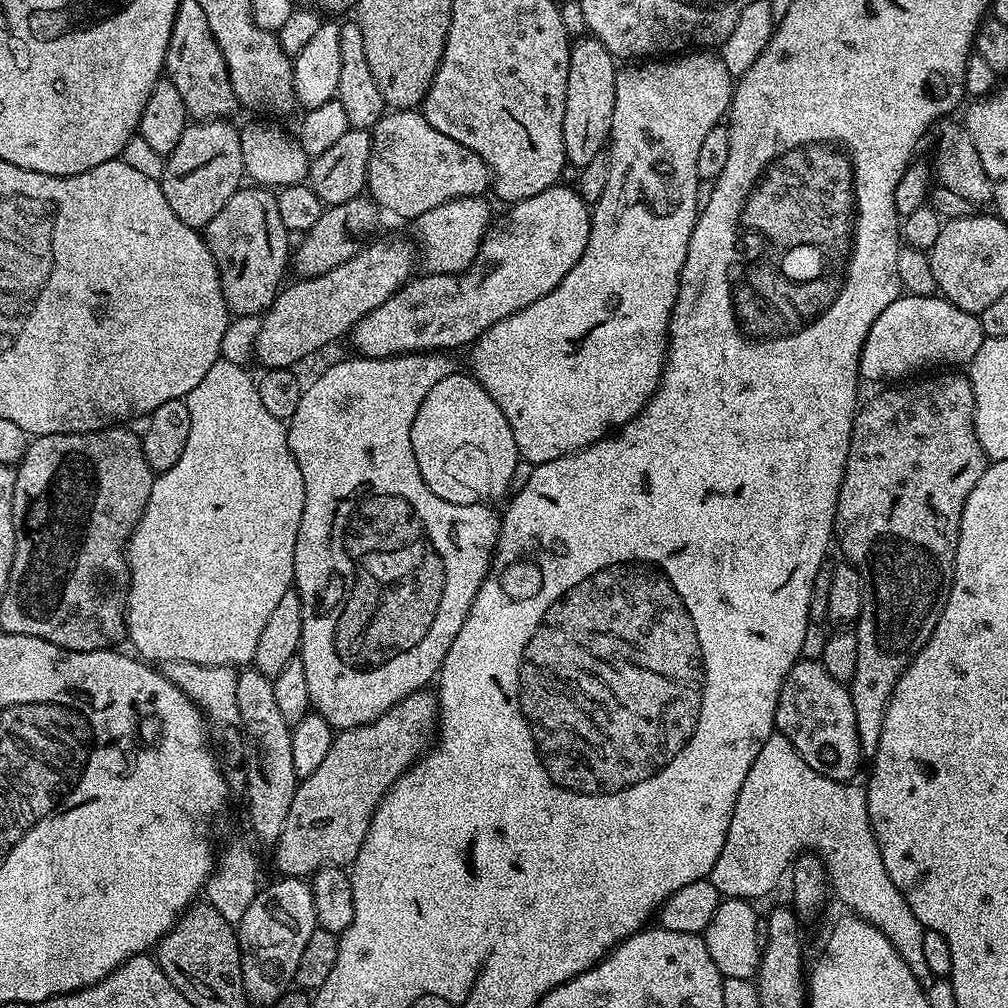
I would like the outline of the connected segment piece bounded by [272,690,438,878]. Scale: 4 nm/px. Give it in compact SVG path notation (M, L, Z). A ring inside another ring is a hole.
M421 690L390 706L374 722L337 731L318 770L296 785L286 826L274 845L272 860L279 875L308 878L321 868L351 865L370 830L374 810L396 779L429 751L437 724L437 693Z

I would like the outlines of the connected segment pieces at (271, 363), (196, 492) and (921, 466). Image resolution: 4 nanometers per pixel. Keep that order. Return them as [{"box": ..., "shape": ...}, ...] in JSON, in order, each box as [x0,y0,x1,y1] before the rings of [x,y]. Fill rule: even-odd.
[{"box":[254,239,418,369],"shape":[[[373,239],[371,243],[360,249],[342,266],[334,266],[321,276],[310,276],[297,279],[297,284],[281,287],[276,301],[263,313],[260,321],[260,333],[257,334],[254,356],[264,363],[265,369],[269,368],[292,368],[299,360],[315,354],[319,348],[335,342],[339,336],[347,337],[352,327],[359,320],[366,318],[370,310],[378,310],[382,302],[386,302],[404,284],[408,283],[413,275],[412,267],[418,264],[418,252],[408,240],[379,240]]]},{"box":[126,359,306,666],"shape":[[[218,359],[210,371],[190,390],[186,398],[190,410],[190,438],[186,438],[186,450],[182,450],[182,458],[174,462],[153,479],[150,498],[146,502],[146,510],[140,523],[132,531],[132,537],[126,542],[128,558],[128,574],[130,583],[126,593],[126,636],[136,649],[137,657],[148,662],[167,662],[181,660],[191,664],[206,666],[248,666],[252,664],[254,650],[258,646],[258,638],[262,634],[266,622],[270,618],[274,606],[278,606],[282,594],[286,594],[294,584],[294,542],[298,542],[298,526],[302,522],[302,510],[306,502],[306,490],[302,470],[298,470],[298,462],[288,445],[288,429],[285,421],[274,418],[256,389],[257,381],[252,380],[245,365],[235,365],[224,359]]]},{"box":[834,375,986,758],"shape":[[[967,375],[964,376],[936,376],[933,380],[920,380],[917,384],[908,384],[912,382],[904,382],[899,386],[888,386],[885,392],[880,392],[868,405],[861,407],[856,413],[856,421],[852,424],[852,437],[850,438],[850,450],[846,458],[846,470],[842,478],[842,486],[838,494],[838,502],[836,503],[836,527],[834,529],[834,540],[838,545],[840,543],[840,552],[845,561],[851,564],[856,572],[860,575],[862,581],[862,591],[864,593],[864,601],[860,607],[860,619],[855,621],[854,631],[858,638],[858,666],[854,666],[854,678],[850,681],[850,691],[852,693],[852,701],[854,702],[854,718],[858,726],[858,738],[860,739],[860,750],[865,757],[871,758],[876,755],[878,750],[878,738],[882,738],[882,722],[886,718],[886,706],[890,702],[890,694],[894,690],[894,686],[898,682],[898,678],[908,668],[908,664],[922,650],[922,646],[926,646],[926,642],[930,638],[930,634],[934,630],[934,626],[938,626],[938,618],[942,614],[942,610],[948,601],[948,595],[952,589],[952,575],[956,569],[956,551],[958,550],[958,538],[960,537],[960,523],[962,522],[962,510],[966,506],[966,498],[970,498],[970,490],[974,490],[974,486],[978,482],[978,478],[982,478],[986,467],[986,457],[982,446],[978,442],[978,434],[976,433],[976,403],[974,402],[974,390],[972,389],[971,379]]]}]

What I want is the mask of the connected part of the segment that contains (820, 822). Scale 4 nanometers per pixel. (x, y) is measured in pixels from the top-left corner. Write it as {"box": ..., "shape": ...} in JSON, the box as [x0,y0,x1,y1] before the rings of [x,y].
{"box":[712,734,930,981],"shape":[[[773,734],[766,738],[746,782],[742,782],[722,854],[712,867],[712,885],[721,897],[756,902],[779,882],[783,872],[789,871],[797,856],[815,852],[828,873],[831,891],[848,907],[845,909],[882,930],[917,980],[927,981],[930,973],[922,951],[926,929],[914,918],[904,893],[886,874],[886,862],[882,862],[868,820],[868,793],[858,785],[818,774],[786,737]]]}

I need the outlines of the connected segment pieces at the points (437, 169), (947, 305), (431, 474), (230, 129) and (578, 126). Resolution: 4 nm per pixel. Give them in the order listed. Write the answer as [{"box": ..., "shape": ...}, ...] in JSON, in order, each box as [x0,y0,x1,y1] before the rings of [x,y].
[{"box":[366,111,489,218],"shape":[[[389,111],[371,133],[366,192],[385,213],[415,218],[426,214],[426,210],[434,210],[434,206],[466,196],[480,198],[485,195],[484,191],[489,191],[486,162],[482,162],[474,150],[466,150],[462,142],[454,142],[454,138],[442,134],[442,130],[434,130],[419,111]]]},{"box":[860,294,985,382],"shape":[[[901,294],[897,300],[890,302],[890,306],[886,306],[886,310],[882,310],[882,314],[878,314],[878,318],[874,318],[870,326],[870,334],[866,334],[866,342],[860,351],[860,374],[865,381],[896,382],[901,378],[911,377],[908,376],[911,372],[916,372],[927,364],[967,365],[978,354],[985,338],[977,313],[962,310],[939,294],[934,296]]]},{"box":[410,370,521,504],"shape":[[[454,370],[430,386],[430,394],[422,398],[422,406],[418,406],[418,414],[414,414],[414,426],[410,426],[410,446],[414,446],[414,458],[426,486],[430,486],[438,498],[455,504],[482,504],[493,502],[508,487],[513,487],[516,464],[521,463],[521,458],[514,442],[514,430],[510,422],[506,422],[506,414],[498,410],[498,402],[490,398],[476,377],[464,372]]]},{"box":[159,118,245,230],"shape":[[[204,118],[187,125],[178,146],[166,156],[164,172],[159,178],[162,194],[170,202],[170,210],[186,222],[186,226],[202,230],[215,218],[218,210],[242,187],[245,179],[242,142],[239,127],[224,118]]]},{"box":[562,38,618,170],"shape":[[[580,38],[571,45],[570,70],[566,82],[566,114],[562,122],[564,159],[573,169],[579,170],[594,154],[605,151],[612,135],[614,122],[614,94],[618,64],[595,38]]]}]

